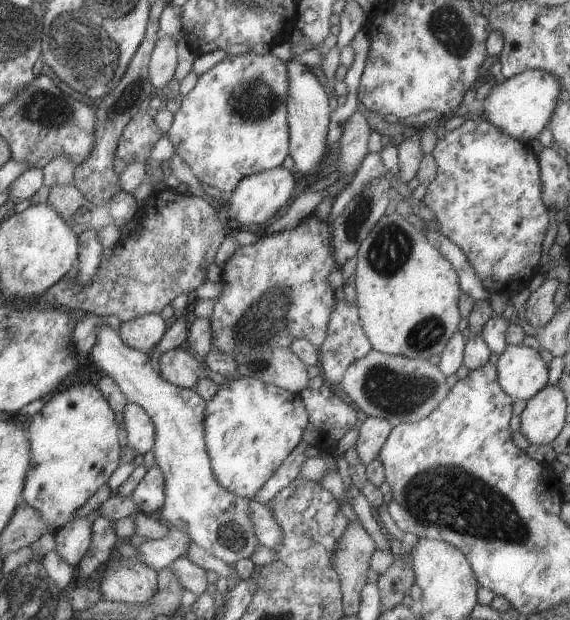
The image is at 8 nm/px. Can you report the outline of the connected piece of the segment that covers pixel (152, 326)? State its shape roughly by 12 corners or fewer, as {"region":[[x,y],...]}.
{"region":[[148,313],[122,321],[126,346],[148,352],[168,325]]}

